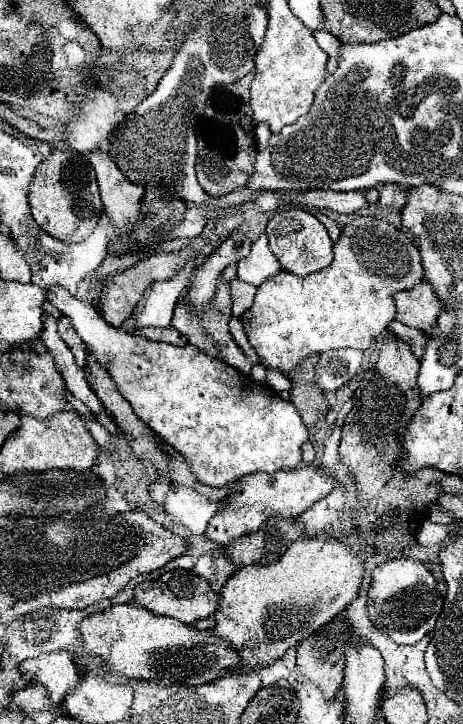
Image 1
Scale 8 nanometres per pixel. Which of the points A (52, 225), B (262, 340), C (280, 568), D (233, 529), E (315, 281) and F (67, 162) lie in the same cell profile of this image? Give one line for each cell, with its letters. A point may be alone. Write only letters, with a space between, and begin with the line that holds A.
A F
B E
C
D

